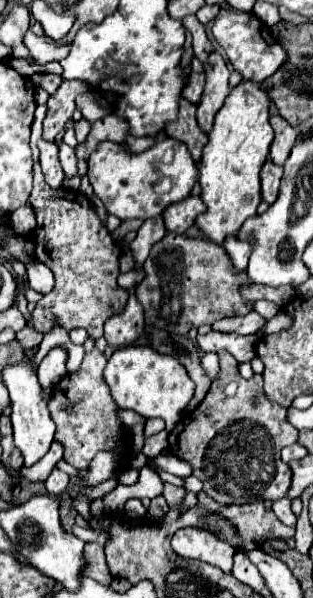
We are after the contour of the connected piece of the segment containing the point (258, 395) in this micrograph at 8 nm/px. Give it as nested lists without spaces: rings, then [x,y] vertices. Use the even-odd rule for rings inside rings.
[[[229,352],[217,354],[221,372],[201,406],[177,422],[189,426],[173,428],[169,450],[191,464],[193,476],[203,482],[203,492],[219,504],[285,498],[291,486],[291,468],[281,462],[281,450],[297,442],[297,430],[287,424],[287,410],[265,398],[263,376],[253,374],[253,378],[245,380],[239,374],[239,362]],[[231,382],[235,388],[227,394],[225,388]]]

